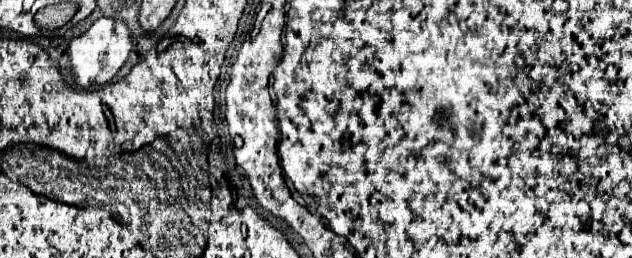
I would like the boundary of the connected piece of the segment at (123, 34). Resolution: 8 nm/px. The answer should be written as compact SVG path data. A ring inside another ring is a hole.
M118 16L98 18L82 36L70 42L70 62L72 72L76 76L76 84L80 88L90 88L96 84L110 82L128 60L130 50L132 50L132 32L126 26L126 22Z

